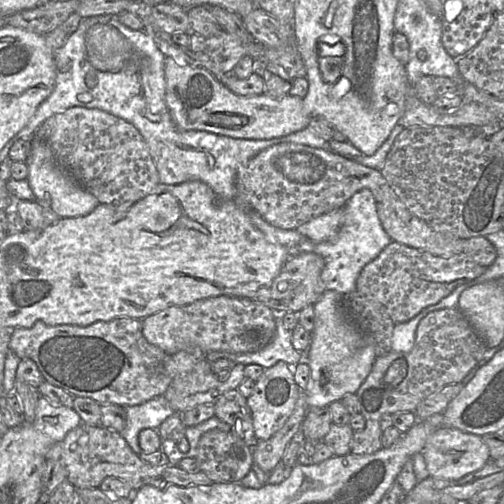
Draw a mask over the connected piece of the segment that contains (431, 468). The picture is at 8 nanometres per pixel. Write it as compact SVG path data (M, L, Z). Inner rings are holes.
M456 428L437 429L426 441L422 454L429 475L445 480L461 479L470 473L478 471L491 460L489 448L483 441L482 436Z

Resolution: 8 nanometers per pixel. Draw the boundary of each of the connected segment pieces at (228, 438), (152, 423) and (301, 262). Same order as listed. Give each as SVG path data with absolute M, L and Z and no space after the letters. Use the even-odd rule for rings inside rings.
M213 429L200 437L195 459L213 483L240 482L252 468L253 448L231 432Z
M164 395L154 397L140 405L124 408L126 426L120 434L137 455L143 452L138 440L140 431L147 428L157 430L167 418L175 413Z
M301 253L290 257L271 284L260 288L251 300L267 305L277 313L299 312L308 305L314 305L323 292L326 291L321 279L323 267L323 258L315 253Z

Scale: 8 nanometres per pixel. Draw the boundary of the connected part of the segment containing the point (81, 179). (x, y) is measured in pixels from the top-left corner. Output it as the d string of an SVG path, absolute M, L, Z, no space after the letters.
M69 108L45 120L35 136L48 144L57 164L101 204L137 202L160 183L156 165L140 132L131 123L105 111Z

